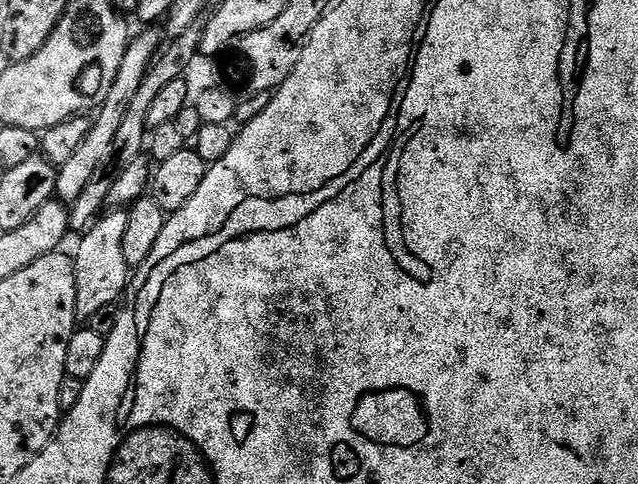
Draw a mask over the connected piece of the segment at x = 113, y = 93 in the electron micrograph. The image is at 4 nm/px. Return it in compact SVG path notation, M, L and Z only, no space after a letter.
M142 30L146 31L140 32L139 35L137 32L131 38L128 49L124 53L124 61L120 61L120 73L116 73L116 81L112 81L112 89L108 89L108 97L103 101L101 107L97 108L96 114L93 116L93 118L95 117L94 124L87 129L86 136L83 134L79 138L78 144L74 147L74 156L70 160L64 161L64 165L58 168L58 180L54 194L67 205L74 203L76 197L80 197L81 191L86 188L88 181L92 181L92 176L98 172L100 165L104 165L104 161L108 161L112 141L116 141L116 133L124 122L124 113L128 113L128 105L131 103L132 97L136 97L144 77L150 72L150 64L154 62L163 46L164 35L161 30Z

